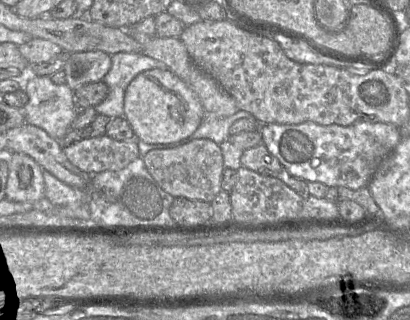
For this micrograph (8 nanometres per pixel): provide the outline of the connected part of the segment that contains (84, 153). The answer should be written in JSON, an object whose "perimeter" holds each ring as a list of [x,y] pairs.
{"perimeter":[[[106,134],[82,140],[63,147],[67,159],[90,175],[118,171],[140,157],[136,141],[117,141]]]}

